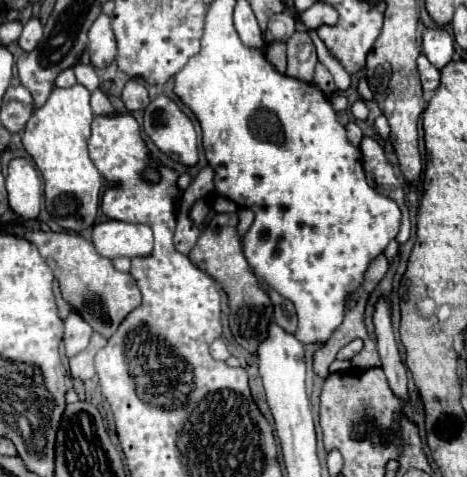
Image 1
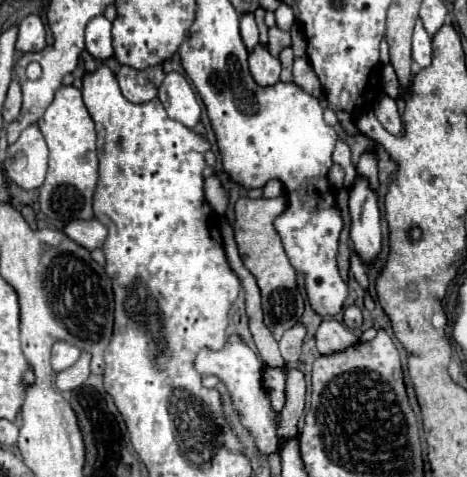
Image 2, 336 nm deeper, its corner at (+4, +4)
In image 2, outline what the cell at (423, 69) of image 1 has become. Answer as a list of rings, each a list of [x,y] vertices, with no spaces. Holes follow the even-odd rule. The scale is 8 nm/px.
[[[417,20],[415,24],[415,34],[413,34],[413,60],[425,68],[431,64],[431,56],[433,56],[433,48],[431,48],[431,36],[425,32],[421,20]]]

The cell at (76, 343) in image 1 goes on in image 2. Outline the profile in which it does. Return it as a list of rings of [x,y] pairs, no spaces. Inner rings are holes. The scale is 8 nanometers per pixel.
[[[57,342],[53,346],[53,356],[51,356],[51,364],[55,372],[61,372],[69,366],[73,366],[81,356],[81,350],[69,342]]]

